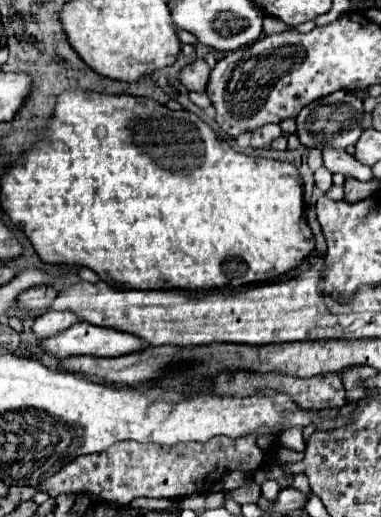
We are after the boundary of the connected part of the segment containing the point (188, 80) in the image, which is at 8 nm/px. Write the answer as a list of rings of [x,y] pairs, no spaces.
[[[195,59],[193,63],[189,63],[187,67],[183,67],[179,71],[179,81],[189,89],[189,91],[205,91],[207,81],[209,81],[209,65],[203,59]]]

